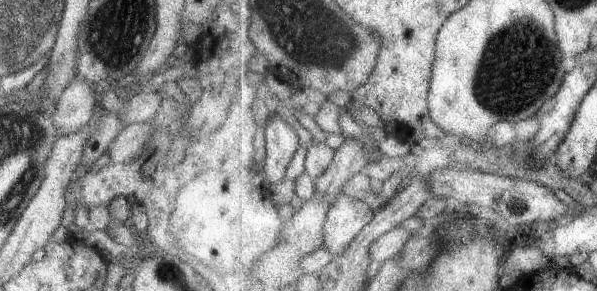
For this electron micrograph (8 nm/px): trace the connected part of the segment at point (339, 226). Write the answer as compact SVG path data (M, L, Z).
M343 192L328 212L324 226L324 246L334 258L343 254L352 240L373 220L375 209L367 201L353 198Z

